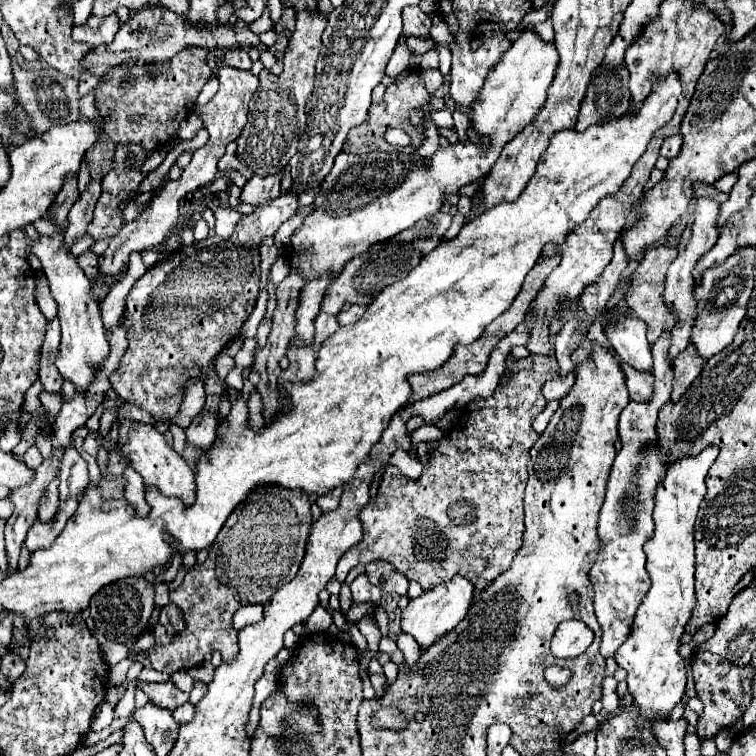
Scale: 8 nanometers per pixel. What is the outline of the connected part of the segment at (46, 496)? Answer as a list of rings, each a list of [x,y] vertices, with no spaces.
[[[54,478],[40,498],[40,506],[38,506],[38,520],[40,522],[50,522],[58,510],[58,484],[60,484],[58,478]]]

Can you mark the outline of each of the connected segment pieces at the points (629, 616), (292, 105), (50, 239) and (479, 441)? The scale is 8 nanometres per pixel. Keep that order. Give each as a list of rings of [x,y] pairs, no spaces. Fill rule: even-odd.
[[[664,332],[660,340],[652,346],[652,374],[654,374],[654,392],[648,402],[630,402],[618,422],[618,438],[622,442],[620,452],[614,458],[606,498],[600,510],[598,536],[600,552],[598,560],[590,570],[590,582],[594,586],[594,610],[602,628],[600,654],[604,658],[614,658],[614,652],[624,644],[630,634],[632,620],[644,592],[648,590],[648,572],[644,568],[644,542],[654,532],[654,496],[656,488],[662,482],[666,470],[660,464],[660,452],[656,452],[656,420],[658,410],[668,402],[672,392],[672,364],[666,360],[670,344],[670,332]]]
[[[302,12],[296,16],[296,30],[292,32],[284,54],[284,72],[280,76],[272,76],[270,70],[262,70],[258,74],[260,86],[250,100],[248,122],[236,140],[238,160],[258,176],[276,174],[296,154],[296,146],[306,124],[304,104],[306,96],[312,92],[314,66],[326,22],[328,18],[320,12]]]
[[[64,230],[54,236],[40,234],[32,242],[32,254],[36,254],[42,262],[42,270],[50,284],[50,294],[58,304],[58,318],[62,326],[62,340],[56,354],[56,368],[60,370],[62,378],[74,382],[78,388],[86,386],[92,376],[94,368],[104,356],[108,356],[108,342],[104,336],[104,324],[100,318],[100,306],[90,296],[90,280],[86,278],[84,270],[78,266],[76,256],[64,242]]]
[[[530,354],[524,360],[508,356],[504,372],[510,374],[504,386],[500,384],[488,400],[468,404],[456,426],[452,426],[442,440],[428,442],[430,464],[418,480],[406,478],[396,466],[390,466],[384,472],[376,500],[366,504],[358,516],[364,530],[362,542],[350,548],[338,562],[336,578],[340,582],[346,580],[354,566],[366,566],[368,562],[384,560],[408,580],[418,582],[422,590],[432,590],[434,586],[460,574],[474,584],[472,604],[476,604],[480,600],[480,592],[510,568],[516,552],[520,550],[524,534],[524,488],[528,480],[526,464],[530,460],[528,452],[538,440],[538,434],[532,432],[530,420],[544,410],[546,400],[540,396],[540,388],[544,382],[558,376],[558,362],[550,356],[538,354]]]

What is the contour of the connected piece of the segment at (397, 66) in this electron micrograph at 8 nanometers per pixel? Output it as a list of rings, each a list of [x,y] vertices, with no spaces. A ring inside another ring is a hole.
[[[400,40],[400,42],[396,44],[396,50],[394,50],[388,66],[386,66],[386,76],[398,76],[400,72],[404,72],[404,70],[408,68],[408,58],[410,58],[410,56],[412,56],[410,48],[406,46],[404,40]]]

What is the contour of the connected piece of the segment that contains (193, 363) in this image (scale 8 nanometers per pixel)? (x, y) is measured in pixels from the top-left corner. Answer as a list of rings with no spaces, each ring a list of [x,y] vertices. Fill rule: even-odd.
[[[286,192],[286,194],[282,194],[282,196],[278,196],[278,198],[270,200],[270,202],[272,202],[272,204],[258,206],[258,208],[254,210],[254,214],[244,216],[244,220],[240,220],[240,228],[238,228],[228,240],[224,240],[224,238],[220,238],[220,236],[212,236],[212,238],[206,238],[206,240],[202,240],[202,242],[196,242],[196,248],[186,248],[186,246],[184,246],[184,248],[180,250],[180,256],[176,256],[176,260],[172,260],[172,264],[160,264],[160,268],[150,268],[142,278],[136,280],[136,284],[134,284],[132,290],[130,290],[130,294],[126,296],[126,316],[124,316],[124,320],[128,320],[128,324],[132,324],[132,332],[128,332],[130,346],[128,346],[128,352],[122,356],[118,370],[110,376],[110,384],[112,384],[112,388],[118,392],[120,398],[124,398],[126,402],[136,404],[136,406],[148,410],[156,420],[166,422],[166,420],[174,418],[176,412],[178,412],[178,408],[180,408],[180,402],[182,402],[182,398],[184,398],[184,394],[182,394],[182,384],[188,382],[190,378],[200,378],[200,380],[206,382],[206,394],[208,394],[204,408],[218,408],[218,406],[220,406],[220,398],[222,398],[224,384],[222,384],[222,382],[218,380],[218,376],[214,374],[214,362],[212,362],[212,360],[234,340],[234,336],[240,332],[244,320],[252,314],[252,310],[254,310],[256,304],[252,304],[252,308],[244,308],[244,300],[248,300],[248,288],[258,288],[258,280],[260,280],[260,254],[258,254],[258,244],[260,244],[260,240],[262,240],[264,236],[274,236],[276,230],[280,228],[280,224],[284,224],[290,216],[296,214],[296,210],[298,210],[298,194],[296,194],[296,192]],[[172,270],[176,270],[178,276],[196,276],[196,280],[192,278],[192,280],[172,282]]]

